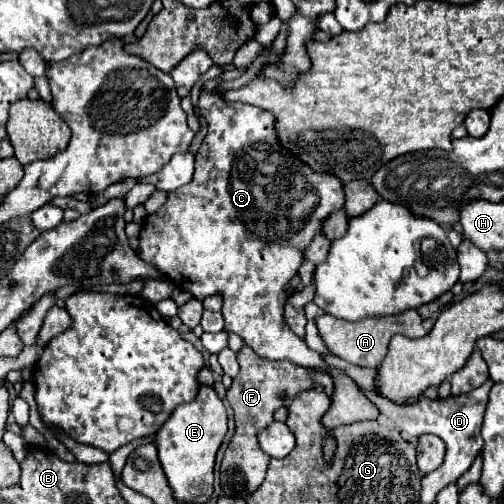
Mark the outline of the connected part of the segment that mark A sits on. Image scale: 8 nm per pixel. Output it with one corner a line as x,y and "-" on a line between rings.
405,311
405,313
397,313
397,315
387,315
387,317
371,317
371,319
361,319
361,321
345,321
345,319
339,319
335,315
329,315
329,313
323,313
315,319
317,323
317,329
319,329
319,335
325,343
325,347
345,359
347,363
353,363
353,365
359,365
359,367
377,367
381,365
385,353
387,353
387,345
391,341
393,335
405,335
405,337
411,337
411,339
417,339
417,337
423,337
427,331
423,329
423,319
417,311

